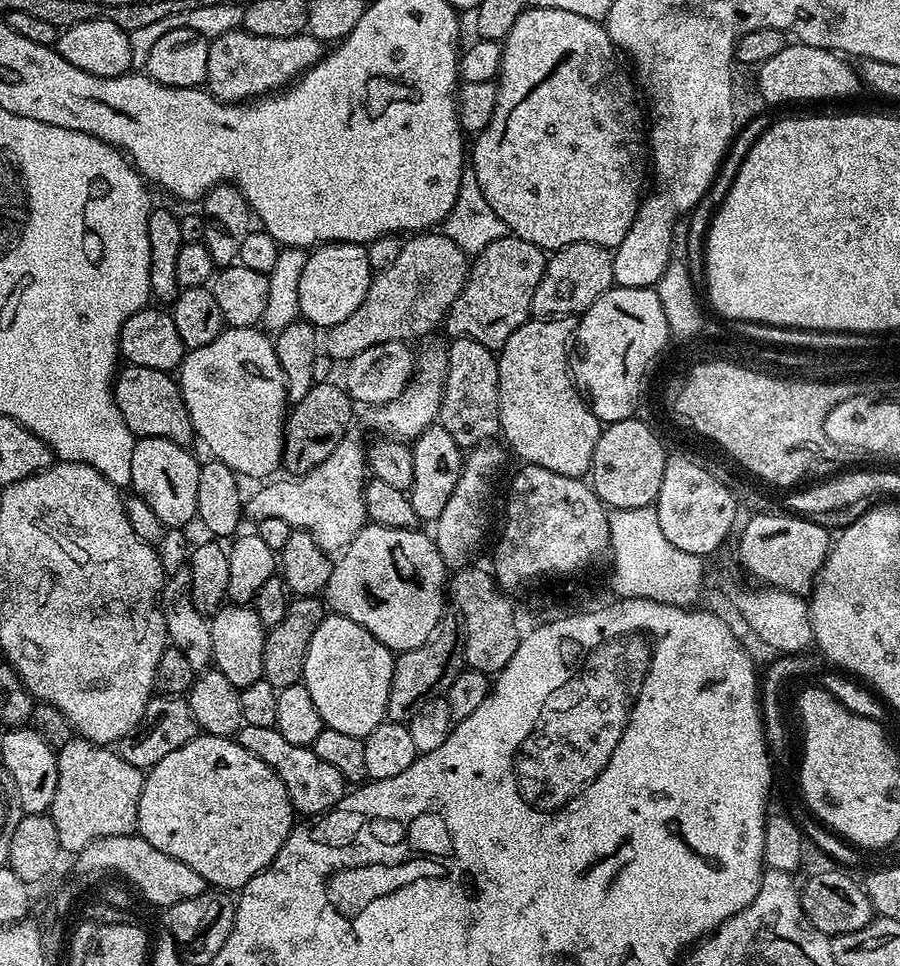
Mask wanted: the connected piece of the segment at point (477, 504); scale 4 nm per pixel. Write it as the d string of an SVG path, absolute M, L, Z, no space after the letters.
M496 444L480 445L473 449L461 465L458 485L450 496L442 514L434 522L434 539L436 548L442 554L445 565L450 568L461 568L479 546L488 524L488 496L490 482L501 460L502 452Z

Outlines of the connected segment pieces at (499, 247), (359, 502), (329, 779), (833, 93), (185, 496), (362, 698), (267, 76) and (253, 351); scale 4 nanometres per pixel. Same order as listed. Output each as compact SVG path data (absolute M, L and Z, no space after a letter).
M506 235L498 242L490 242L471 261L468 269L468 281L464 283L462 294L450 306L442 325L449 337L465 336L482 342L482 346L499 350L504 343L532 316L534 290L542 282L542 274L548 265L545 249L526 242L526 238Z
M345 438L338 447L334 450L334 454L330 454L330 458L326 458L326 462L322 462L322 466L314 466L314 470L310 470L304 476L298 476L295 478L284 478L288 480L276 480L273 479L271 482L273 484L268 484L265 488L260 488L257 490L256 493L253 494L252 497L247 497L243 515L245 517L248 516L253 522L259 522L262 520L269 520L270 518L282 518L282 522L286 522L290 525L294 530L299 530L301 532L309 532L311 536L314 538L316 542L318 542L318 546L322 549L322 551L329 553L329 554L339 554L344 551L345 548L348 547L348 543L356 537L364 528L364 525L369 523L368 519L368 510L366 508L366 502L364 501L364 486L366 481L369 479L370 476L370 469L368 466L368 457L366 455L366 448L365 445L360 445L358 441L352 440L353 438Z
M244 724L236 731L234 739L237 744L250 750L250 754L262 758L262 762L266 762L266 766L270 766L274 774L282 778L290 794L293 809L301 817L307 818L316 816L319 812L328 812L346 795L346 781L342 774L338 774L335 766L330 766L330 762L322 762L322 758L318 758L318 754L314 754L311 747L303 748L294 746L294 742L286 742L286 738L282 738L276 727Z
M788 42L774 54L774 58L766 58L766 62L759 65L756 88L768 104L788 104L791 100L848 100L856 91L861 91L862 81L859 71L847 62L841 53Z
M139 437L134 446L134 458L130 461L130 488L135 495L141 496L162 518L165 529L184 528L191 520L197 519L198 474L201 461L195 460L183 444L175 444L166 438Z
M325 615L310 638L302 681L314 698L314 706L318 706L324 727L363 738L385 723L393 663L394 653L370 630L362 630L358 622L350 622L345 616Z
M239 28L215 37L207 52L207 91L224 103L243 103L267 95L297 79L324 56L324 44L307 32L290 38L262 38Z
M225 327L210 346L191 349L178 369L180 393L186 402L186 410L190 410L195 435L212 451L209 452L211 459L220 460L241 477L271 477L271 472L281 467L284 454L286 409L290 404L286 378L278 362L275 343L263 335L268 337L259 327Z

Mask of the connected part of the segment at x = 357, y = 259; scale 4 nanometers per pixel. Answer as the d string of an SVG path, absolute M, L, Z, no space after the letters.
M329 242L311 249L299 281L300 316L309 324L315 324L317 329L333 328L362 306L362 298L366 298L366 290L370 290L373 275L365 245Z

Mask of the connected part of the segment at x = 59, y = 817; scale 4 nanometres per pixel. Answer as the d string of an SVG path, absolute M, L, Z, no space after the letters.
M83 738L66 742L56 754L58 790L50 815L58 826L58 842L65 853L78 854L87 844L111 836L131 836L137 831L138 802L145 773L130 766L119 751Z

